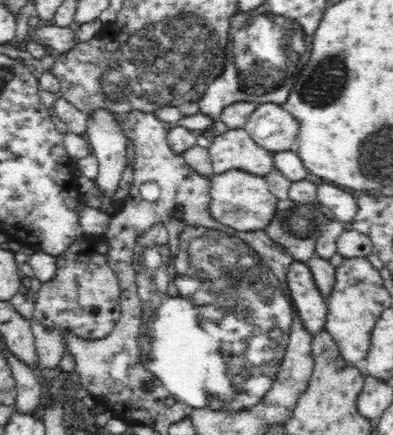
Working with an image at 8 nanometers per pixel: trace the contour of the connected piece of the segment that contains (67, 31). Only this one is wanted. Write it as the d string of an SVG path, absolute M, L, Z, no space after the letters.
M43 26L33 29L21 44L19 50L26 50L29 41L35 41L44 47L48 47L53 53L66 53L75 46L75 27L61 28L59 26Z

